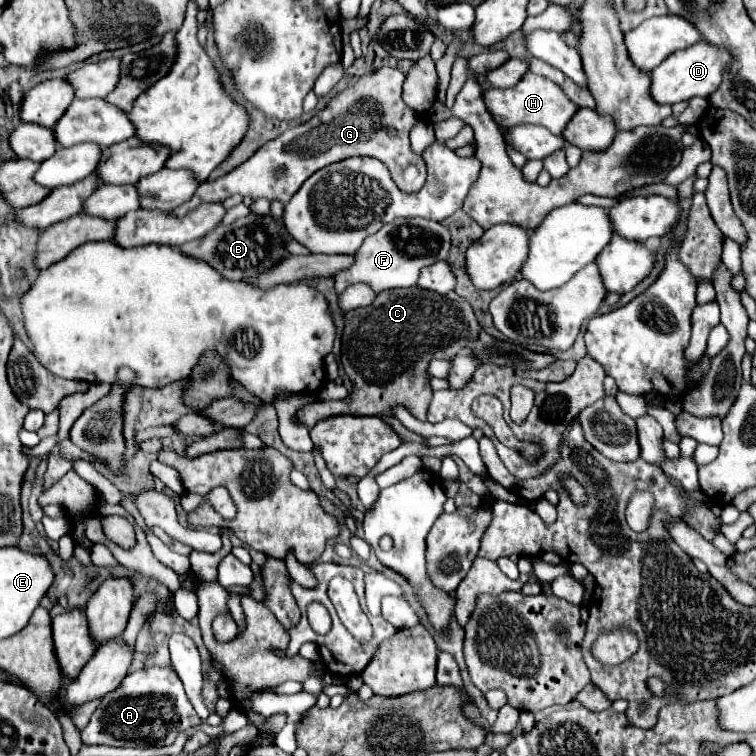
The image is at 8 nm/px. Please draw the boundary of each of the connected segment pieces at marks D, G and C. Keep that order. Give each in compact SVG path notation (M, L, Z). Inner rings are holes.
M698 42L696 46L690 46L688 50L680 50L676 54L670 54L656 70L650 74L650 96L656 104L676 104L690 98L708 98L722 82L722 68L724 64L730 64L730 54L726 50L720 50L708 42Z
M380 68L374 74L366 74L356 84L336 94L328 104L328 108L318 112L312 120L296 128L290 128L282 136L266 142L262 148L254 152L252 158L236 166L232 172L216 180L202 182L196 188L194 198L190 198L184 206L178 206L170 214L184 216L204 202L222 202L238 192L242 196L250 196L252 200L266 198L270 202L280 200L282 204L286 204L298 192L298 188L308 176L348 156L370 156L382 160L390 170L396 186L400 186L400 190L404 192L414 194L416 190L420 190L420 186L424 186L426 162L410 148L408 132L420 116L404 104L402 84L404 84L404 74L396 68ZM386 126L394 126L398 130L398 136L390 138L386 134ZM278 166L286 166L288 172L284 174L284 178L274 180L272 172Z
M418 286L414 288L396 288L396 290L384 290L376 296L376 302L372 306L360 308L360 310L348 310L344 314L344 332L342 332L342 356L340 362L344 366L346 376L352 382L352 394L344 400L326 400L326 402L310 402L304 404L294 420L298 424L304 424L308 430L324 418L336 416L336 414L352 414L352 416L374 416L374 414L390 414L390 408L394 404L406 406L418 420L426 420L428 402L432 400L432 390L428 386L428 374L426 366L434 358L450 360L460 350L472 348L472 342L480 334L480 324L468 306L464 298L458 294L436 294L430 290L422 290Z

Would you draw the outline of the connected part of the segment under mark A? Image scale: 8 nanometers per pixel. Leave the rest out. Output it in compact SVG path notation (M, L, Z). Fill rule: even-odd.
M154 666L144 668L144 674L126 674L122 684L102 698L90 718L90 724L82 730L82 742L86 746L160 748L172 744L180 732L194 724L200 724L200 718L196 718L196 712L188 706L188 698L176 672L170 666Z

